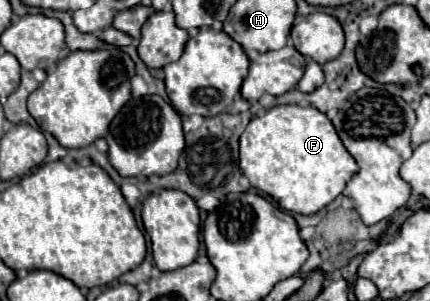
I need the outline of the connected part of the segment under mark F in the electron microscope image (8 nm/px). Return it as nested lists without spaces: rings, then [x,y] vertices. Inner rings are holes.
[[[298,104],[274,106],[264,116],[252,118],[239,139],[238,164],[242,174],[250,180],[252,188],[268,194],[274,202],[278,202],[280,208],[304,216],[312,216],[318,210],[326,208],[344,190],[346,182],[358,172],[356,160],[352,160],[344,144],[340,144],[340,138],[336,136],[336,130],[326,114],[316,110],[314,106]]]

